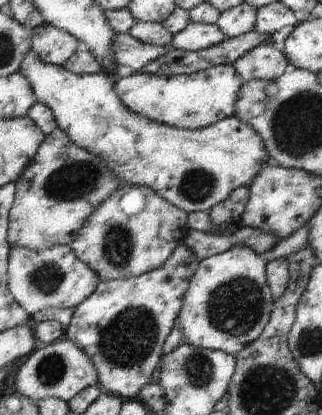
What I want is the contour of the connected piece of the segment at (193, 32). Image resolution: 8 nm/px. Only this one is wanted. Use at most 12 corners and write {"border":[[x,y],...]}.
{"border":[[189,23],[170,48],[197,52],[226,38],[217,25]]}

